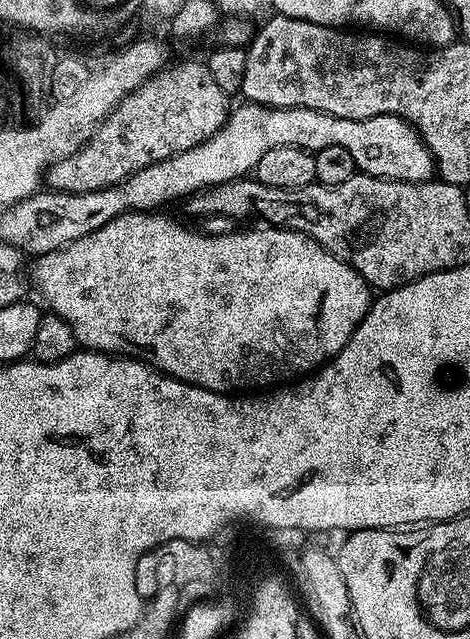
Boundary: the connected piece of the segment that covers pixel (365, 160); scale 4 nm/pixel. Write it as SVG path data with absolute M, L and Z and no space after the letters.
M243 102L236 112L234 109L228 115L223 128L214 132L205 142L184 152L178 152L169 160L145 166L116 184L93 190L89 196L59 196L57 214L69 216L69 218L93 216L93 224L100 228L105 222L125 212L159 210L164 207L162 204L167 204L170 200L179 200L182 196L189 195L190 192L198 193L200 190L228 184L231 180L246 177L257 166L257 162L261 162L262 156L268 150L290 144L294 148L306 148L312 154L320 152L325 146L341 146L343 149L349 150L349 154L353 154L355 167L364 176L376 176L382 180L430 180L433 176L431 152L424 147L423 140L420 139L418 133L399 116L374 116L354 120L353 118L337 118L333 114L325 114L321 110L312 108L275 108L270 104Z

